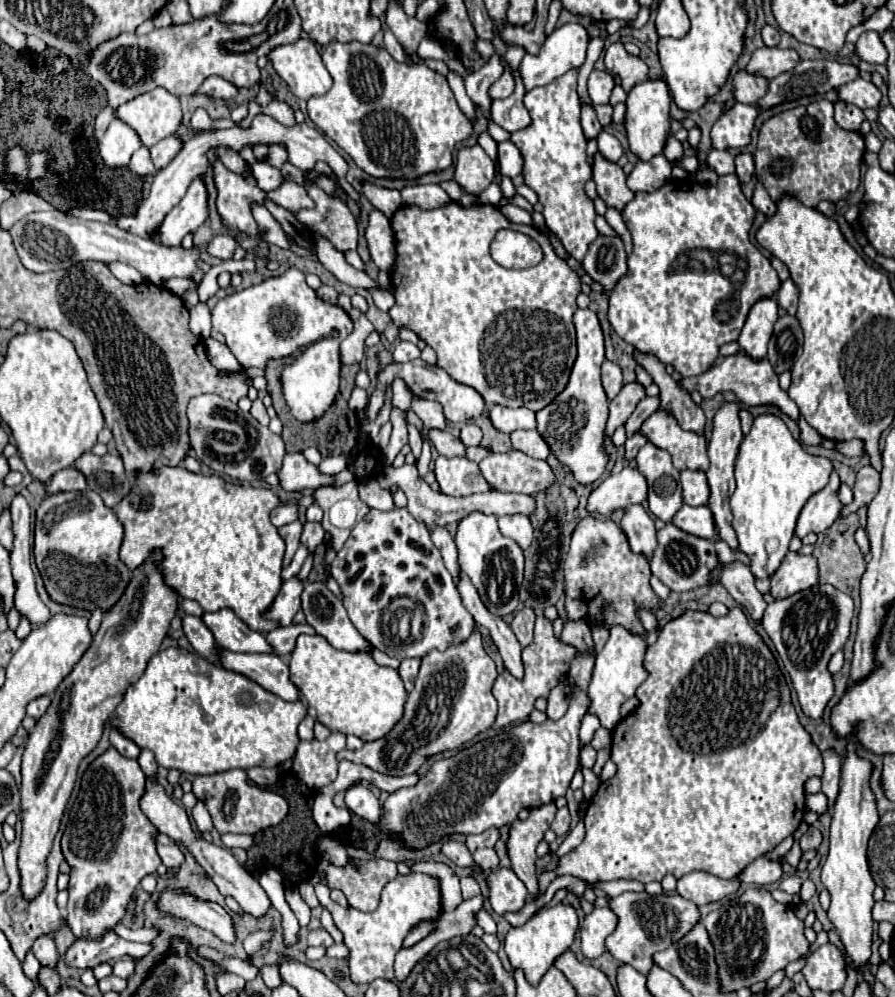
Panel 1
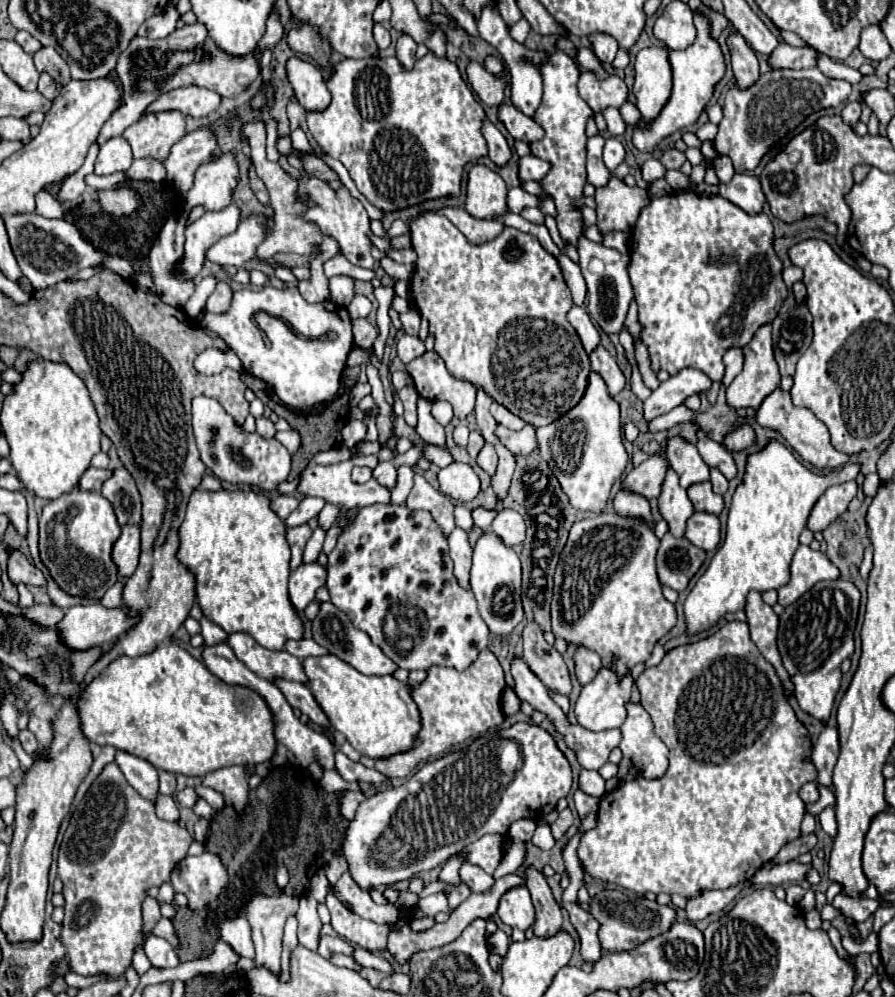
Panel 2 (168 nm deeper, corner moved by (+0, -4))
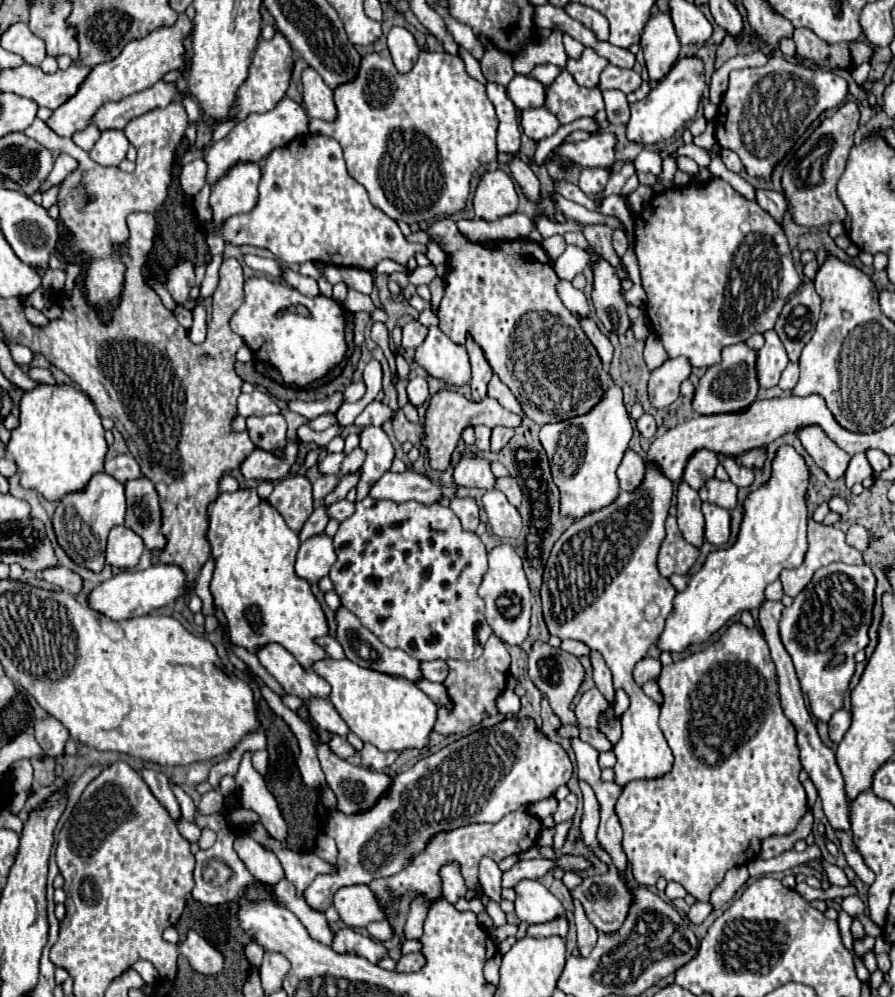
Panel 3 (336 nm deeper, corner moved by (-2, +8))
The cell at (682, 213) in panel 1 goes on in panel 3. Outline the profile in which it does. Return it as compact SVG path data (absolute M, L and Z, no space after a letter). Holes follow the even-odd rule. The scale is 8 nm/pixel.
M715 177L707 183L699 183L699 187L693 183L657 195L647 213L645 227L635 223L635 253L647 293L645 311L669 357L683 355L691 367L711 367L721 361L723 347L747 341L753 333L765 333L775 327L777 315L787 303L787 297L799 289L801 279L795 271L781 225L773 223L757 203L743 199L727 181ZM743 245L749 245L749 251L739 259L739 305L723 305L733 257Z

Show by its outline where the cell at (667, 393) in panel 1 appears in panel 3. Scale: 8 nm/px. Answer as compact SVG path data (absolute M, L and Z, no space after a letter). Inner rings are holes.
M719 455L719 459L721 459L721 465L725 467L725 471L729 473L731 481L733 481L737 487L749 487L749 485L753 483L753 471L751 471L751 469L733 463L733 457Z

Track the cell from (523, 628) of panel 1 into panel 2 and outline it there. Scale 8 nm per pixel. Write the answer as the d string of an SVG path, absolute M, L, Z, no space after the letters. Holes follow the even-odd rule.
M535 621L523 627L523 659L545 687L569 695L571 681L561 653L543 639L543 631Z

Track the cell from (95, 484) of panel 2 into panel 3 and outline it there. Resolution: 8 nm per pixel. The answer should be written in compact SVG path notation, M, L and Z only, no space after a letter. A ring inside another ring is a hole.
M125 453L125 455L117 455L113 459L107 459L105 461L105 471L109 475L113 475L121 483L141 477L141 469L139 469L139 465L137 465L137 461L133 459L131 453Z

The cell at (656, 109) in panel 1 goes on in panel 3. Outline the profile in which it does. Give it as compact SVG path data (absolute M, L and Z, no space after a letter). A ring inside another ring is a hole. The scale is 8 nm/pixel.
M655 13L647 19L641 31L641 49L651 81L661 81L671 71L681 49L669 13Z

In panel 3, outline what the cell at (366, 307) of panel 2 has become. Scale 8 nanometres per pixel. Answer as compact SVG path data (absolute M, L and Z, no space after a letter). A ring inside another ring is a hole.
M303 263L299 269L301 275L309 277L325 277L331 285L335 283L345 283L350 288L370 295L373 291L373 277L369 271L363 269L353 269L352 267L335 267L335 265L325 265L317 267L315 263Z

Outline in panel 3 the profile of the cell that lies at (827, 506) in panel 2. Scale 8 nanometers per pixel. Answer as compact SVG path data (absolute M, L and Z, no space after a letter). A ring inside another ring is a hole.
M857 453L851 457L849 469L845 473L845 483L847 483L847 487L853 487L855 483L861 483L863 479L867 479L871 475L873 475L873 469L871 469L865 453Z

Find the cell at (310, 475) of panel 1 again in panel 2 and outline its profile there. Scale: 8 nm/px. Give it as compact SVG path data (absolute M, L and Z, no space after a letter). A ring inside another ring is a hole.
M349 459L343 463L335 463L335 465L313 465L309 463L301 473L299 473L299 485L297 491L301 495L311 495L311 497L321 497L327 503L333 505L341 505L341 507L367 507L367 505L375 505L375 503L389 503L391 493L381 487L377 483L375 477L371 477L367 483L359 485L351 479L351 469L357 465L357 459Z

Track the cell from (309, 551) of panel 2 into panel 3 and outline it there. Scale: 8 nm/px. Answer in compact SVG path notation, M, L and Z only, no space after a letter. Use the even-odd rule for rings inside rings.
M343 499L343 501L337 501L337 503L329 505L327 511L329 511L329 517L333 517L337 521L345 521L345 519L349 519L353 515L355 503L349 503L347 499Z

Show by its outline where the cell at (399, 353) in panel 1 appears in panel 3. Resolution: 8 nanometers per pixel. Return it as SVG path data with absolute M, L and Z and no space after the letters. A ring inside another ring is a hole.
M417 319L409 321L405 327L403 327L403 347L419 347L423 343L423 339L427 337L427 327L423 327Z

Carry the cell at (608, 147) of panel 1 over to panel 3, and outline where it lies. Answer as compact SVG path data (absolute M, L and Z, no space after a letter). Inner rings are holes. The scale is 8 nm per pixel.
M597 131L591 133L589 139L585 141L577 141L577 143L563 143L557 149L557 155L569 157L571 161L575 161L577 165L585 167L605 167L609 169L615 161L615 135L613 133L605 133L605 131Z

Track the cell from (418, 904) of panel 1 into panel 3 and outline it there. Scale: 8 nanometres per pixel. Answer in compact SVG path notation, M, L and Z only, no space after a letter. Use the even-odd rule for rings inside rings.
M367 885L341 887L333 897L333 907L337 909L341 921L349 927L367 927L371 921L385 919L375 896Z

